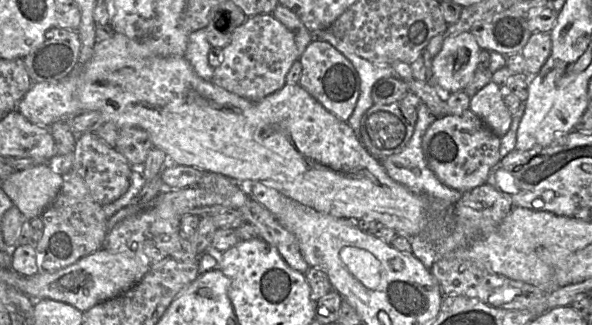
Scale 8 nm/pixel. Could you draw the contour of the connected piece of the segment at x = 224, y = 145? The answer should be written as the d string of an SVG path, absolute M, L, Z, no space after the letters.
M114 32L112 37L104 41L97 42L96 40L92 57L85 64L79 64L77 62L72 71L61 80L50 83L32 83L26 95L19 102L16 110L29 122L44 127L49 127L61 120L69 120L71 117L86 111L99 111L105 118L105 123L113 123L118 129L136 127L146 131L151 138L153 147L165 152L168 161L174 165L190 166L201 169L204 172L217 173L234 181L239 181L239 183L260 182L318 212L337 218L376 221L394 230L397 236L407 239L419 234L427 227L430 209L429 200L410 192L403 185L392 180L381 162L367 152L359 137L353 132L348 123L341 121L327 111L299 84L285 84L279 91L266 96L260 101L250 101L216 86L211 81L205 81L199 77L184 56L150 56L150 52L145 46L141 46L136 41L120 33Z

